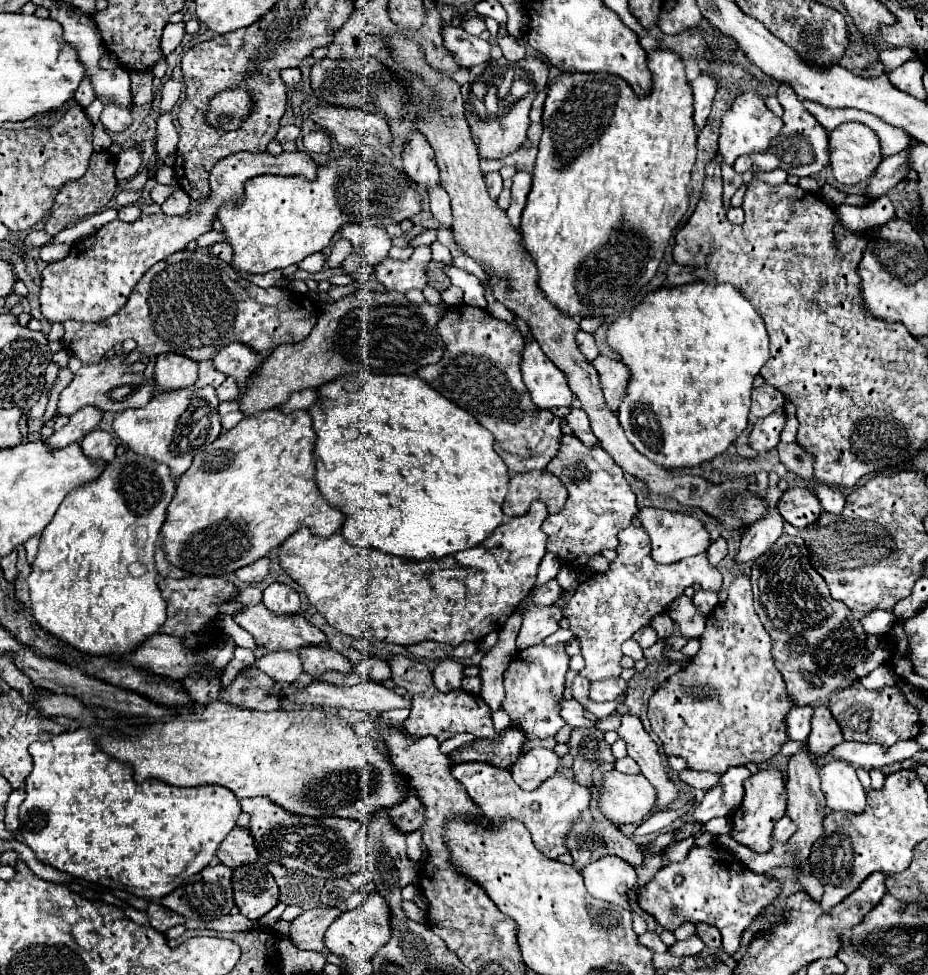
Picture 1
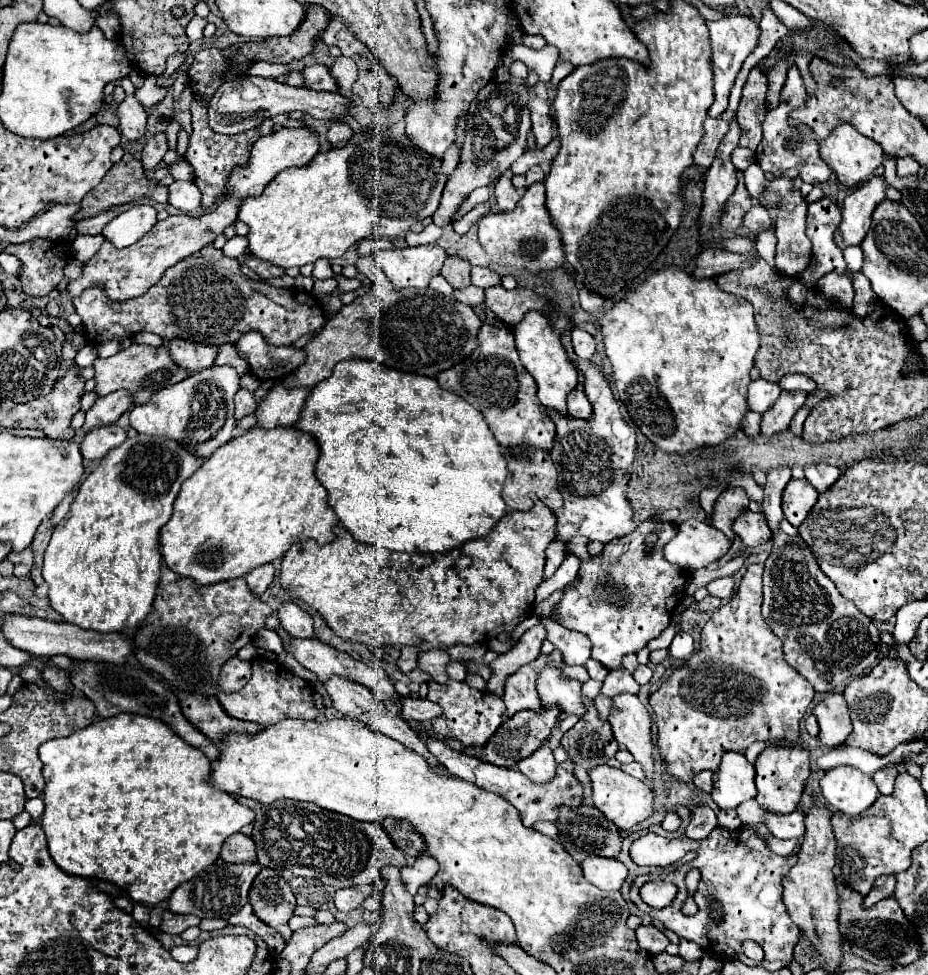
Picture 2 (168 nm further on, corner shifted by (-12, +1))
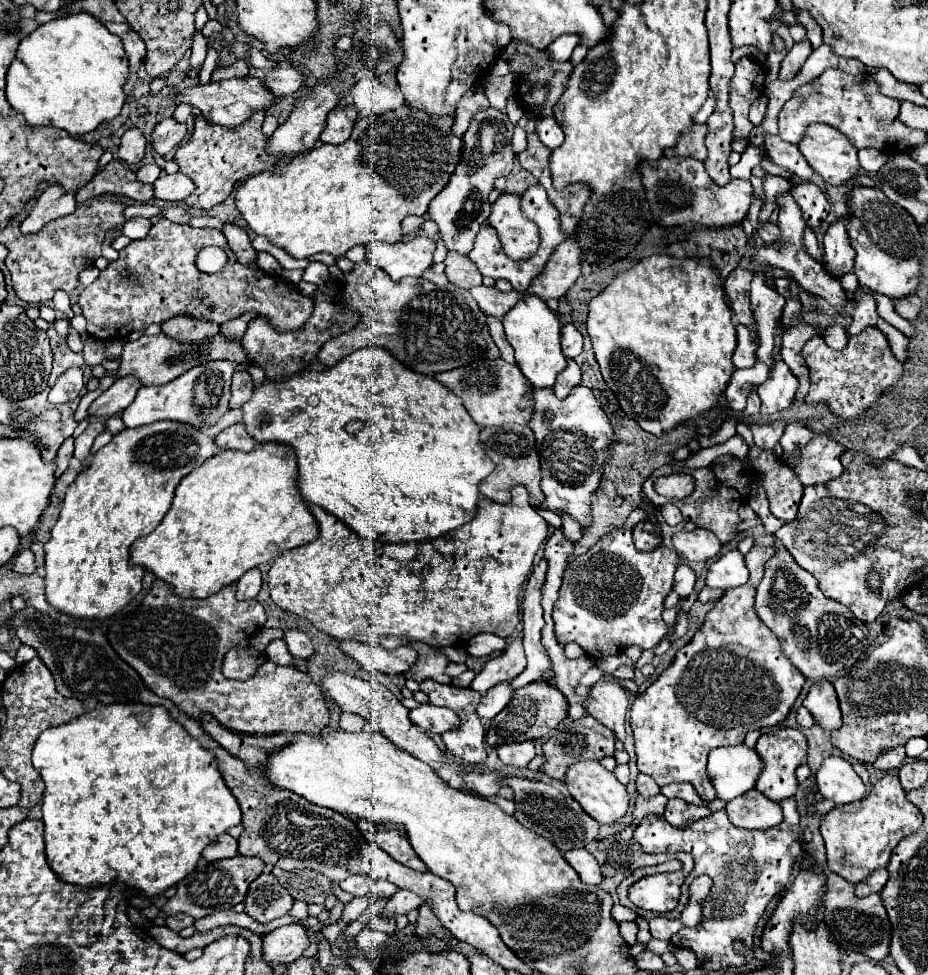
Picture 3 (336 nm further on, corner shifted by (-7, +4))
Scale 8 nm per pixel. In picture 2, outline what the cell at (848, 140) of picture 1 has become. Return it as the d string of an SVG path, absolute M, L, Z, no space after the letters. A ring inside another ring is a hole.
M838 125L838 127L834 127L834 131L830 131L830 135L826 139L820 141L820 157L836 173L838 181L844 187L856 187L864 179L868 179L882 165L884 151L882 151L882 147L878 143L864 137L854 127Z

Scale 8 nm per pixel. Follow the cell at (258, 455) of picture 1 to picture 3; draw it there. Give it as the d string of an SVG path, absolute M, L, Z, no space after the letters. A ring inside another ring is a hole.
M263 442L251 452L221 450L179 482L173 504L161 524L131 546L131 564L145 566L171 584L183 598L205 598L219 588L237 582L247 570L281 556L283 550L317 540L319 524L299 492L297 472L297 454L289 444Z

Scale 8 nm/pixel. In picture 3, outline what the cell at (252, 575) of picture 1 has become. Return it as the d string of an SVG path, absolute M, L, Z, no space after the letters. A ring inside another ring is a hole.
M253 568L245 572L237 582L237 600L251 600L261 590L261 570Z

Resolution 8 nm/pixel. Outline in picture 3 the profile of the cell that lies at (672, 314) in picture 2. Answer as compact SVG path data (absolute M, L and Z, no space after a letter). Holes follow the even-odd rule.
M671 256L643 258L589 302L587 332L603 380L613 390L621 408L645 432L655 436L663 436L679 424L697 420L717 408L735 372L731 358L737 348L737 328L725 300L723 284L707 260L673 260Z

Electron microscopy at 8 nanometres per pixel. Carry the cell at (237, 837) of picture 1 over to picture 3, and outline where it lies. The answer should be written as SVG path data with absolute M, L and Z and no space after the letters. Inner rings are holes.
M221 834L215 842L211 842L205 850L203 850L203 858L207 858L209 862L221 860L221 858L233 858L239 854L237 848L237 840L229 834Z

